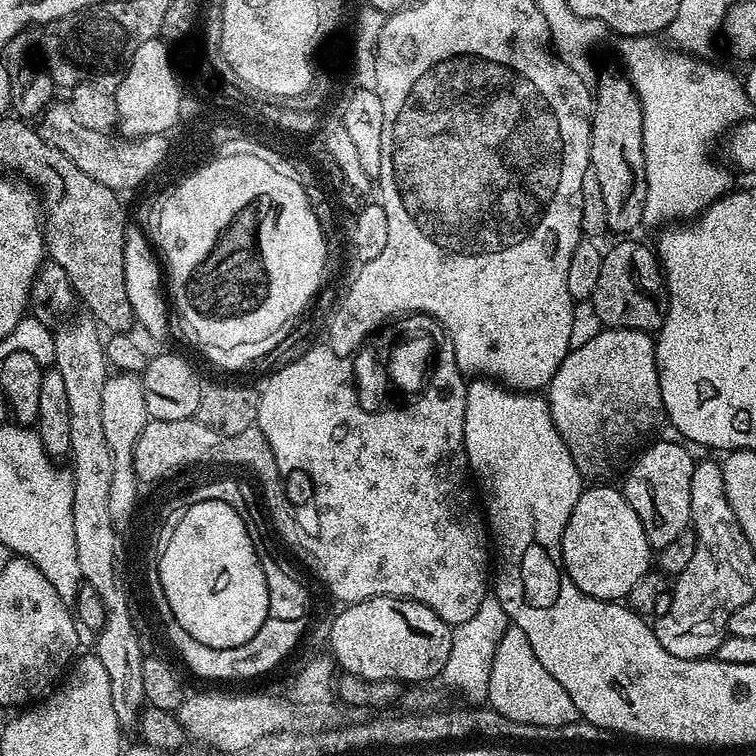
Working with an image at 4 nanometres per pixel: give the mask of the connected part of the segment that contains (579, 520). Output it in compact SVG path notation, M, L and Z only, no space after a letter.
M585 487L562 534L562 567L574 586L590 598L623 601L638 578L650 571L651 560L653 563L654 549L623 491L619 487Z

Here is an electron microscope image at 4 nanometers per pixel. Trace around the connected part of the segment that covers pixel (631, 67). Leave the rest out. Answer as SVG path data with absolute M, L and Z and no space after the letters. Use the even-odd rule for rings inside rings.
M626 36L619 42L620 60L625 68L623 71L642 106L642 142L648 183L644 224L650 226L660 223L663 225L665 222L691 221L701 212L705 212L715 200L720 200L733 191L733 173L723 163L720 165L712 161L712 147L720 135L721 139L736 125L749 119L753 115L754 106L743 83L739 79L735 80L726 69L719 68L708 60L699 60L688 52L679 52L678 49L663 44L656 36Z

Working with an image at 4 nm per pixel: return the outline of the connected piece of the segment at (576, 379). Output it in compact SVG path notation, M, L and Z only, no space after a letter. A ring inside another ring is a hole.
M605 327L586 346L569 351L548 384L546 399L554 426L562 442L566 442L578 470L582 474L606 471L631 444L638 443L640 436L655 426L656 419L661 419L664 403L658 382L655 339L637 328Z

